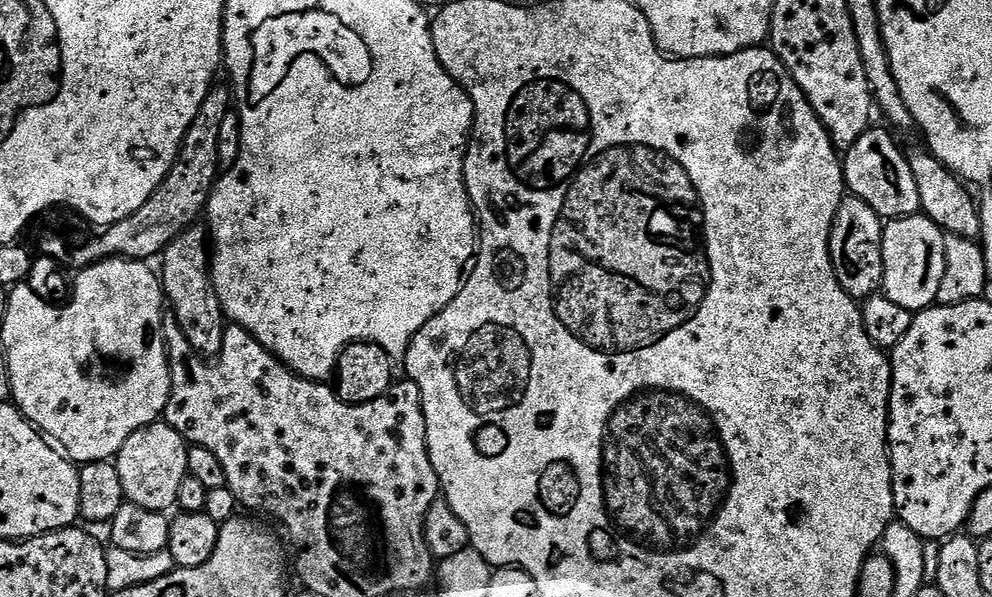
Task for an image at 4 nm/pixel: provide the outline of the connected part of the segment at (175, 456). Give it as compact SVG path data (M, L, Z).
M163 422L147 424L142 430L130 434L126 442L114 457L114 463L118 470L118 478L122 478L122 490L124 491L127 503L146 506L146 510L167 513L168 507L173 507L178 498L178 486L182 486L182 478L188 475L188 450L189 443L174 430Z

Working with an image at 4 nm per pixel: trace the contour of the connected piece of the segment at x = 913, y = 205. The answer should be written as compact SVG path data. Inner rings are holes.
M869 127L867 132L858 138L843 153L844 182L851 195L862 198L862 202L875 210L882 218L896 220L899 216L914 216L920 212L918 186L914 183L914 174L910 174L908 157L896 145L893 133L887 127Z

